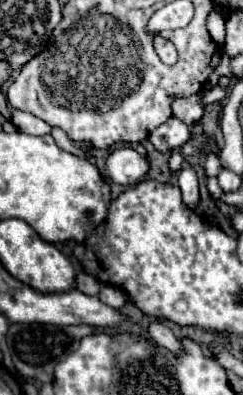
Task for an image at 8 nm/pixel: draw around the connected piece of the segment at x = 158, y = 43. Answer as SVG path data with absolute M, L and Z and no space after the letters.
M155 36L153 44L155 44L155 52L159 54L159 58L161 58L165 64L173 66L173 64L177 62L177 50L175 50L175 46L173 46L171 40L167 40L167 38L163 38L163 36Z

